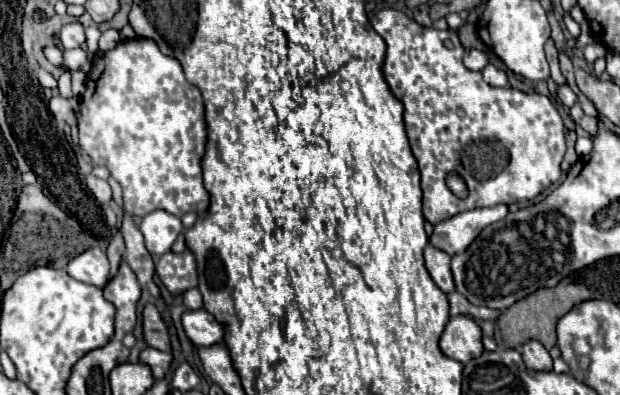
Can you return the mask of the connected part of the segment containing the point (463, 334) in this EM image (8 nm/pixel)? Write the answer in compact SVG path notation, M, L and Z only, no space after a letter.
M455 316L447 322L439 348L447 358L465 364L483 352L481 328L469 316Z

